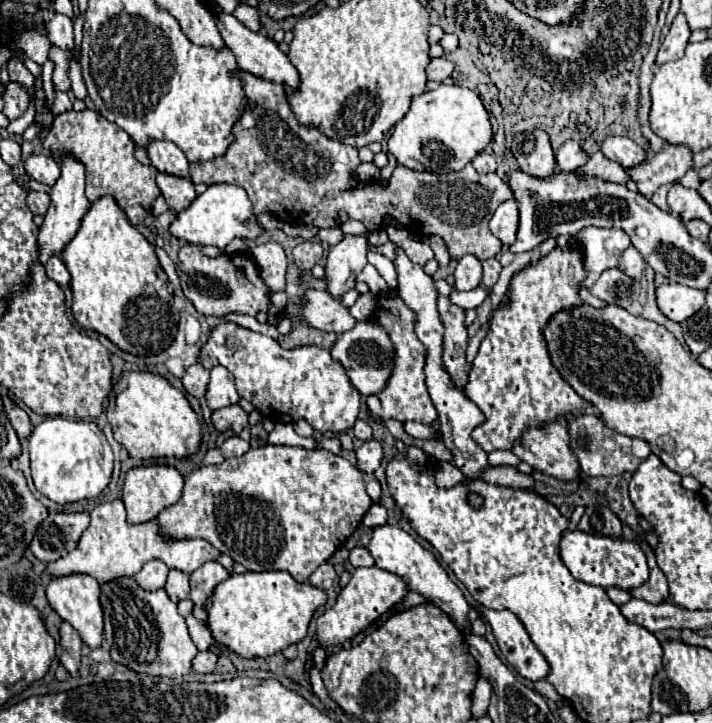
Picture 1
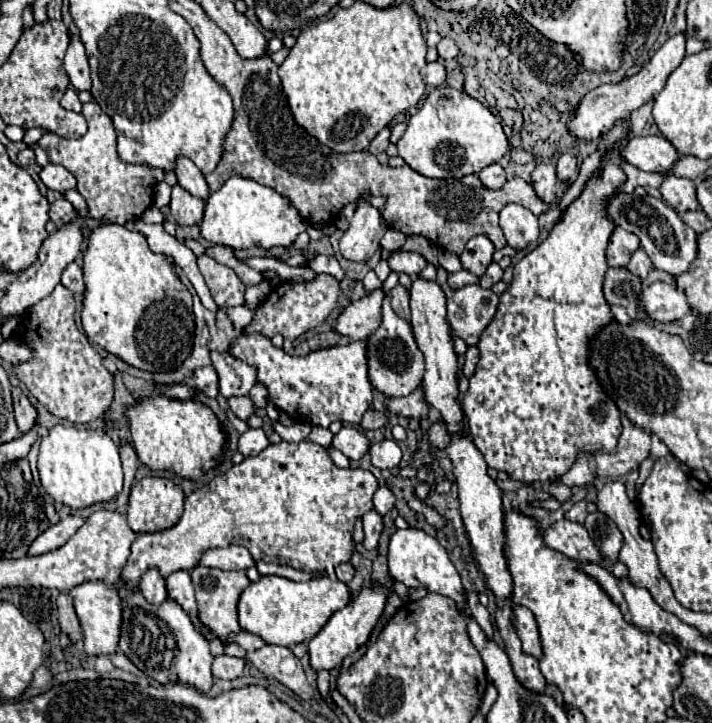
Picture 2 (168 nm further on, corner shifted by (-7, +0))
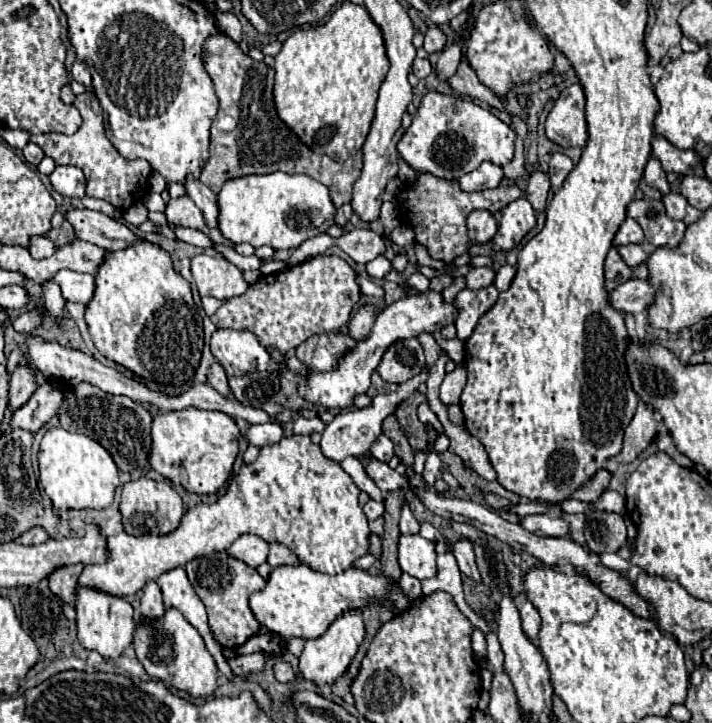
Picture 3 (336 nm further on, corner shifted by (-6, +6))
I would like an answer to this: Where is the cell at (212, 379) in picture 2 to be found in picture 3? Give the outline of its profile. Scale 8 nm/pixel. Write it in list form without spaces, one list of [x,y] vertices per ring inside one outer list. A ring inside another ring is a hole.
[[[213,363],[211,369],[209,369],[209,375],[207,375],[207,381],[211,387],[215,387],[215,391],[219,391],[221,395],[229,395],[231,389],[229,389],[229,383],[227,383],[227,375],[225,375],[225,369],[219,365],[219,363]]]

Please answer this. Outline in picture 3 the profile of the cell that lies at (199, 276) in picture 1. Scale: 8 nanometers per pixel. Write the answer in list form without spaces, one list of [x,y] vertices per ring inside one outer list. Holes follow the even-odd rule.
[[[205,253],[191,259],[191,271],[199,289],[199,295],[229,299],[241,295],[249,283],[243,279],[243,273],[223,257],[209,257]]]

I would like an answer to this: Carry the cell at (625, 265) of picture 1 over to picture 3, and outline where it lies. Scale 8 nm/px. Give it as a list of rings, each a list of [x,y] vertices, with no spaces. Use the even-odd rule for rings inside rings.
[[[621,245],[621,247],[617,247],[617,251],[629,267],[635,267],[635,265],[647,261],[647,253],[641,245]]]

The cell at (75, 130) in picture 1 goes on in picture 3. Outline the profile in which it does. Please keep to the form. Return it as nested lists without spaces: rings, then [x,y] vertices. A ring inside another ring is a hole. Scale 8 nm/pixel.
[[[85,91],[75,97],[73,105],[79,109],[83,123],[77,133],[73,135],[61,135],[61,133],[43,133],[43,135],[33,135],[31,141],[37,143],[47,157],[51,157],[57,165],[75,165],[83,169],[85,179],[87,179],[87,195],[105,199],[113,203],[117,209],[125,211],[133,203],[141,201],[149,183],[149,173],[151,167],[145,159],[125,159],[119,155],[119,151],[111,145],[111,141],[105,135],[103,127],[103,109],[95,97],[93,91]]]

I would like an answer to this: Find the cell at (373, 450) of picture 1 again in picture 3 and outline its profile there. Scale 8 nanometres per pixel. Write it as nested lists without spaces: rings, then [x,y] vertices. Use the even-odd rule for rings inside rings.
[[[379,435],[375,439],[375,443],[371,445],[371,453],[375,459],[383,461],[383,463],[389,463],[391,461],[391,439],[385,437],[385,435]]]

